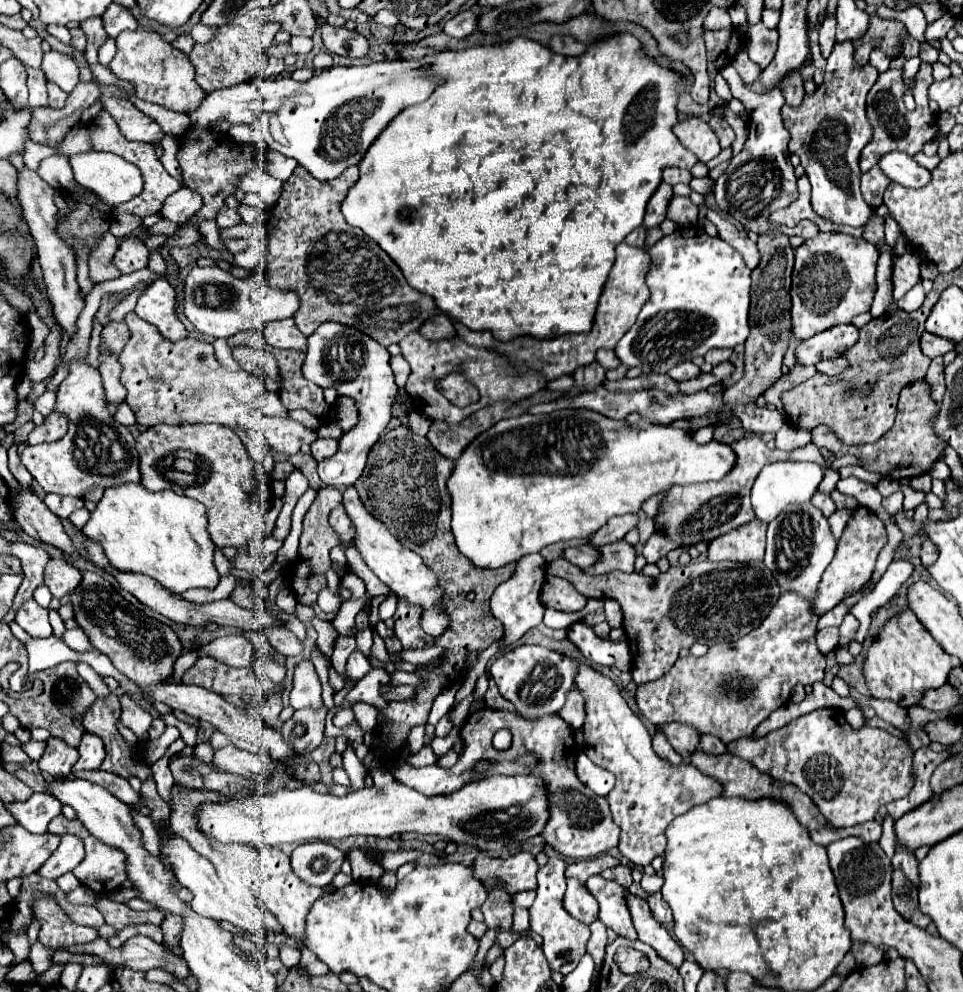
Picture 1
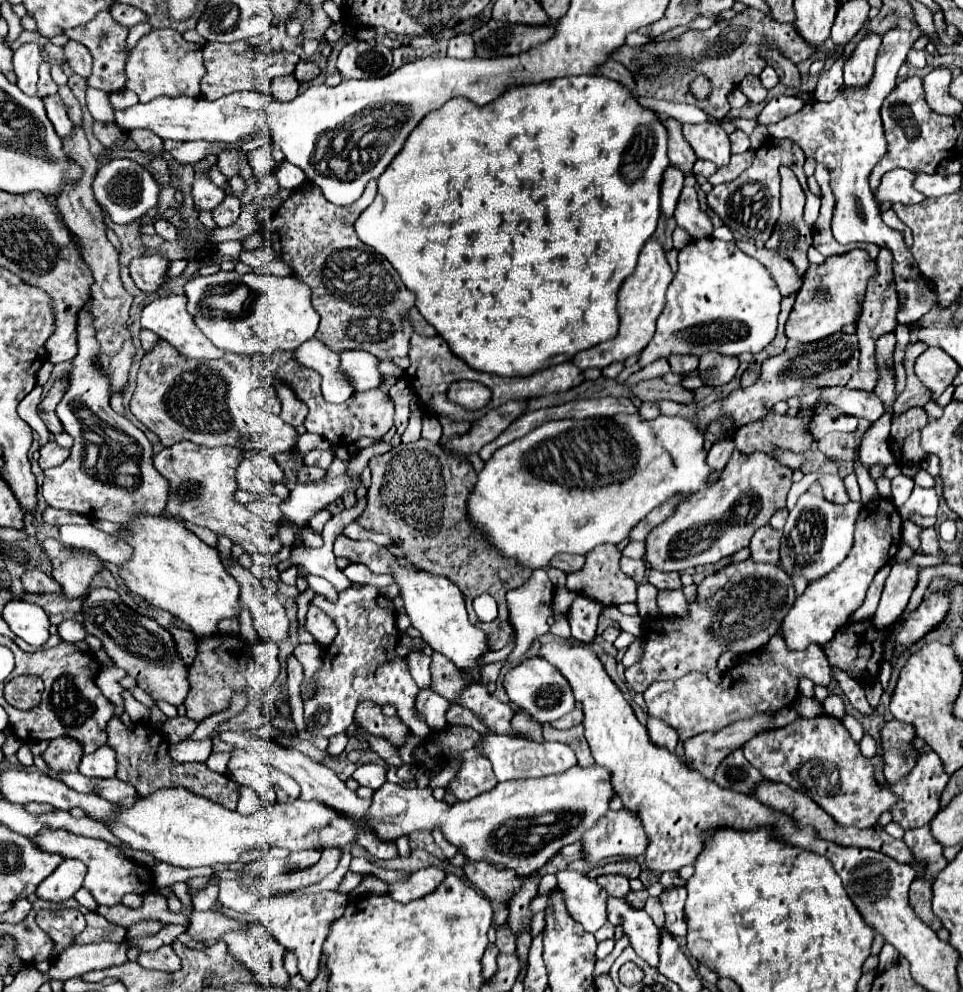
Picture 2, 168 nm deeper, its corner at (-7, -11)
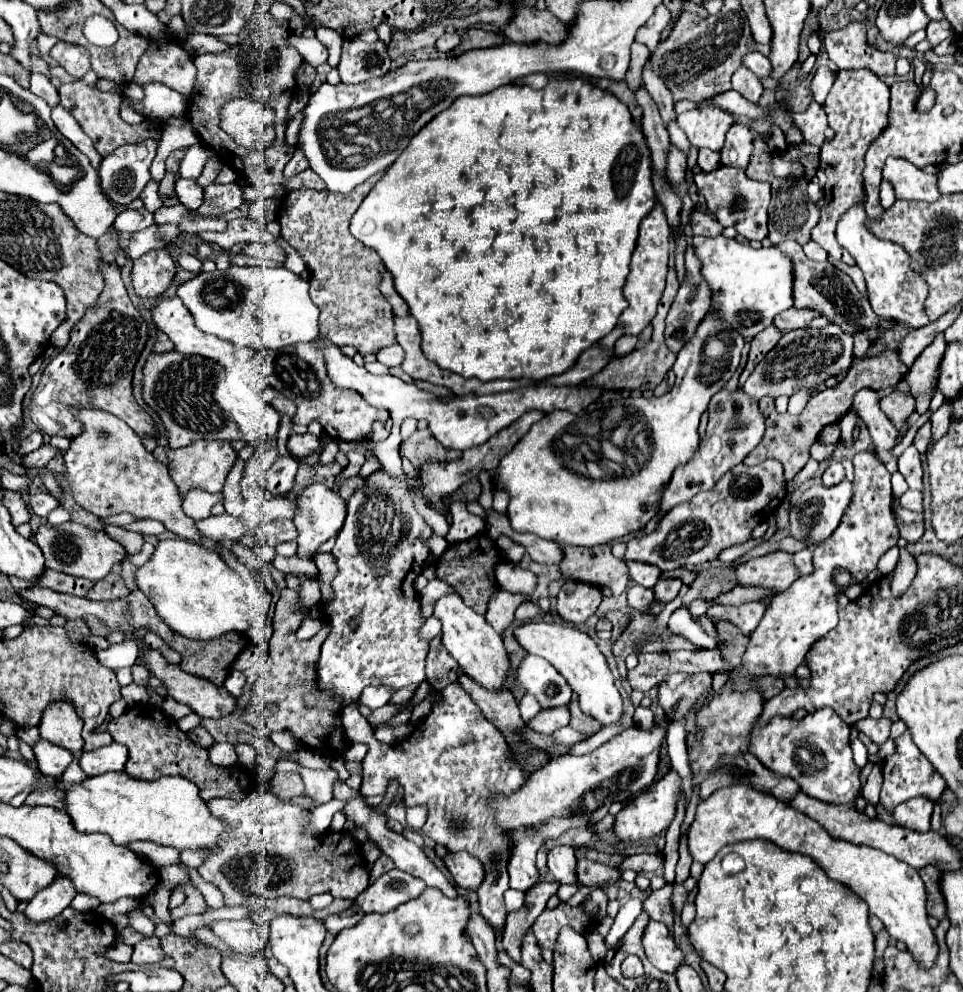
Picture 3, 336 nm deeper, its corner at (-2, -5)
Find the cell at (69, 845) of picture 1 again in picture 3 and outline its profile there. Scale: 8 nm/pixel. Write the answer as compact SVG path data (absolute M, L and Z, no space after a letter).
M58 874L52 884L36 892L36 896L30 900L24 912L30 920L44 922L58 916L66 906L70 906L74 896L76 896L74 882L66 874Z

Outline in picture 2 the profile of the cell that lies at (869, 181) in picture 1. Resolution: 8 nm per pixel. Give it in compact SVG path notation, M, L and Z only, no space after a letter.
M895 168L883 176L881 186L875 192L875 198L877 198L877 202L917 204L917 202L925 200L925 196L919 194L919 190L915 190L913 182L915 182L915 172Z

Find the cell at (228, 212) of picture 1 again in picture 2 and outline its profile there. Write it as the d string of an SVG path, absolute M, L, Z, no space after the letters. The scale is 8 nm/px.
M227 194L225 200L219 206L215 206L213 220L217 222L219 228L225 228L225 226L231 226L237 220L239 212L241 212L241 202L235 196Z

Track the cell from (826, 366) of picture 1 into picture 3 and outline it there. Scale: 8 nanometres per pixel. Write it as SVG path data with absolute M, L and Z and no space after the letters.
M896 385L879 391L862 388L854 394L854 400L852 400L852 408L860 416L860 420L866 424L866 428L872 436L872 442L876 446L876 452L890 474L894 474L898 470L896 460L890 454L890 448L894 446L894 440L898 436L898 430L894 424L890 424L886 414L880 410L880 400L895 390Z

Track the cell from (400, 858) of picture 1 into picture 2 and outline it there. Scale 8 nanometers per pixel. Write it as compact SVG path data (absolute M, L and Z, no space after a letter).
M347 872L345 874L345 878L341 880L341 884L339 884L339 888L335 890L335 892L341 892L341 894L349 894L361 880L363 880L363 876L365 874L355 874L355 872Z

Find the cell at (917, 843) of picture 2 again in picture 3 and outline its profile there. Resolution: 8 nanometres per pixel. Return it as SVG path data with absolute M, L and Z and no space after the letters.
M910 800L902 804L902 808L894 810L896 826L910 828L914 832L928 832L930 830L930 816L932 816L934 802L930 800Z

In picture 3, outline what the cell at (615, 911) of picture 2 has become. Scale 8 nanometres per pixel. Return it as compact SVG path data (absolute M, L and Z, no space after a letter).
M650 920L640 940L642 940L642 948L648 960L662 972L674 974L678 962L684 960L682 950L676 946L674 938L668 934L668 928L660 922Z

